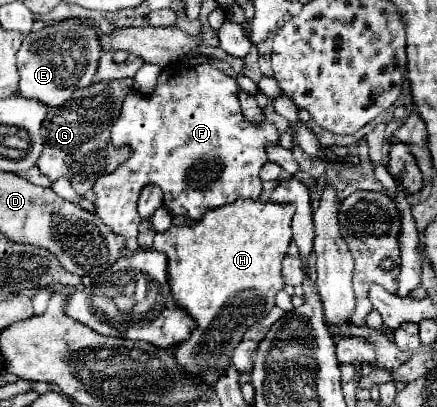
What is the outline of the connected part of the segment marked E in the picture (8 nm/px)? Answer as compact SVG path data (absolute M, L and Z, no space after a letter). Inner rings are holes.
M64 19L60 23L46 25L36 33L28 33L18 51L18 71L20 71L18 95L38 99L50 107L62 105L72 97L76 89L92 85L100 55L102 49L98 29L86 25L80 19Z

